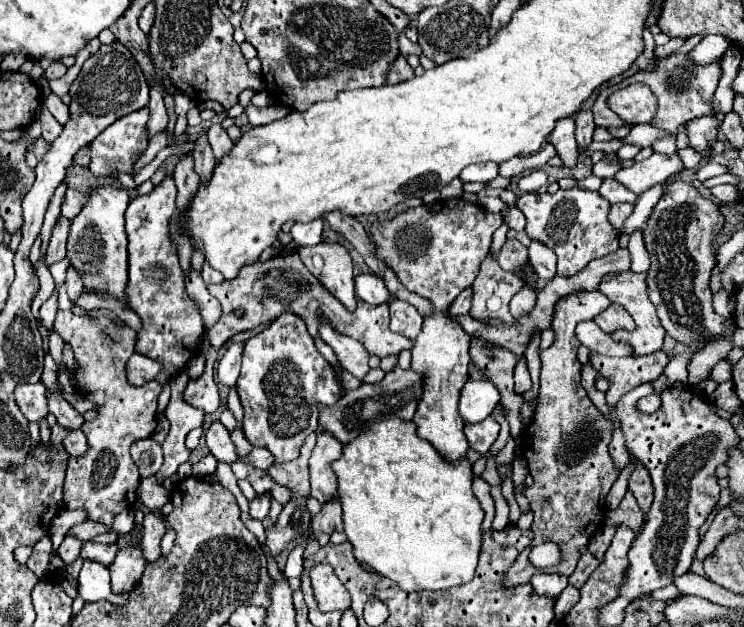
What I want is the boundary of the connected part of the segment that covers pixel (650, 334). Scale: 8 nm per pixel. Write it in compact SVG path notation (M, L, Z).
M626 271L626 273L616 273L616 275L606 275L598 287L610 301L614 303L620 303L630 315L632 319L636 321L636 331L614 331L610 333L614 341L622 341L622 343L628 343L632 349L634 349L634 357L640 357L640 355L650 355L654 351L660 351L662 345L664 345L664 335L666 335L666 329L662 329L662 323L658 321L658 315L656 315L656 309L654 309L654 303L650 301L648 293L646 293L646 273L634 273L634 271Z

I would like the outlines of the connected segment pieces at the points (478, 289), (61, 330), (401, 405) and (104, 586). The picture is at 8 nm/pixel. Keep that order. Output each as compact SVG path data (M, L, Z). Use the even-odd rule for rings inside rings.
M486 257L486 261L480 267L480 273L472 285L474 295L472 295L472 309L470 317L472 319L506 319L506 323L514 321L510 313L510 299L524 287L524 283L500 265Z
M60 311L56 315L54 331L72 345L74 355L82 365L82 371L76 375L76 389L84 399L98 403L98 419L82 425L82 431L90 443L90 451L84 457L68 459L62 505L66 509L84 509L88 519L102 521L106 527L112 527L114 517L124 509L132 509L136 503L140 473L130 457L130 445L136 439L144 439L154 433L162 385L134 387L128 383L126 363L136 351L134 329L114 325L108 317L86 319L68 311ZM102 333L114 337L112 347L102 341Z
M396 365L394 371L386 373L386 377L380 383L374 383L374 385L362 383L356 391L346 391L334 407L322 406L319 415L320 431L332 433L336 439L340 439L346 445L348 441L358 437L362 431L376 425L378 421L386 421L390 417L412 421L418 409L418 401L422 399L422 381L424 381L422 373L402 371Z
M84 561L82 571L78 575L78 597L82 597L84 603L108 599L113 604L121 606L127 602L128 592L113 594L110 589L108 567L104 567L96 561Z

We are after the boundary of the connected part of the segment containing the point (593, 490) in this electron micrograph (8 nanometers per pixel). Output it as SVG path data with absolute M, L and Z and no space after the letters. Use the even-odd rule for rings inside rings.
M590 291L590 293L572 293L570 297L562 297L562 301L558 301L558 305L554 309L554 319L552 319L550 329L554 331L556 337L554 337L554 343L546 351L540 353L542 373L540 373L540 393L536 399L536 417L532 419L532 423L528 425L528 429L524 433L524 457L528 461L528 471L534 479L534 485L530 489L526 489L524 495L530 501L530 509L534 511L534 523L532 523L534 539L532 539L530 547L526 547L520 553L520 557L514 561L514 565L506 571L504 583L508 587L528 583L532 575L548 573L548 571L570 577L576 569L576 559L578 559L578 557L574 557L574 553L578 553L578 549L582 545L588 545L592 535L596 535L604 527L606 495L618 477L618 471L614 469L612 457L608 453L608 445L612 439L612 423L592 405L586 390L580 384L581 363L577 358L580 341L578 341L574 329L580 321L594 319L608 305L610 305L610 301L600 291ZM544 541L554 541L558 545L562 545L562 551L566 551L566 561L562 565L538 569L528 561L530 549Z

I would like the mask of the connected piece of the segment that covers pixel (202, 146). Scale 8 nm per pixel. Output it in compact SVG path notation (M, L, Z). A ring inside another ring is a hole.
M202 133L196 141L194 141L194 171L200 175L200 181L206 183L212 175L212 169L216 165L216 159L212 155L212 149L210 149L210 143L208 143L208 137L206 133Z

